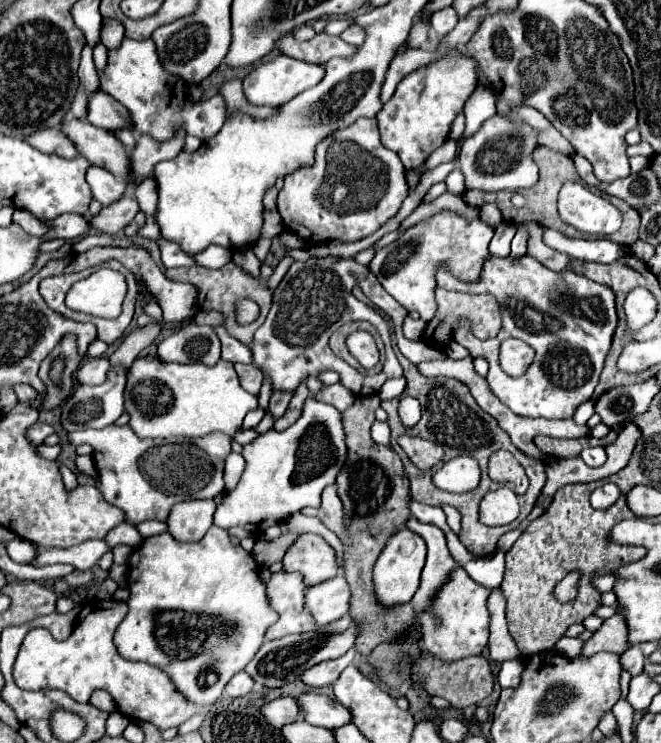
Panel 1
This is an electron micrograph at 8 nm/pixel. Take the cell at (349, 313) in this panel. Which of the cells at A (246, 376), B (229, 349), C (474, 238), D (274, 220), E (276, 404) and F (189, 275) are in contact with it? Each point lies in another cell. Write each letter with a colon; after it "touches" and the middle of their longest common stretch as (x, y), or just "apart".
A: touches (259, 370)
B: touches (251, 355)
C: touches (385, 290)
D: apart
E: touches (282, 391)
F: touches (265, 318)

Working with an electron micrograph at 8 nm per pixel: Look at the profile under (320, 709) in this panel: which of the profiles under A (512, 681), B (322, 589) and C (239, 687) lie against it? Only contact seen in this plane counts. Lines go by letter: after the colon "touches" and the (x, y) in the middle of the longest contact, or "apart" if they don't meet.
A: apart
B: apart
C: apart

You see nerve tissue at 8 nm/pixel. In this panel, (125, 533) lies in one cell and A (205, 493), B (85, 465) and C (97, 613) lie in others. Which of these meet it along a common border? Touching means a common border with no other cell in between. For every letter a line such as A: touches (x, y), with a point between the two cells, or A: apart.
A: touches (130, 523)
B: apart
C: apart

